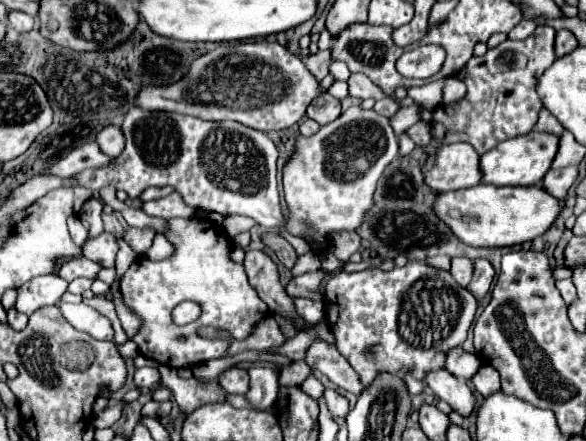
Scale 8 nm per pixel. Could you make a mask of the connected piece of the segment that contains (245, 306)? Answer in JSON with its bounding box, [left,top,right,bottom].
[120,218,268,368]

